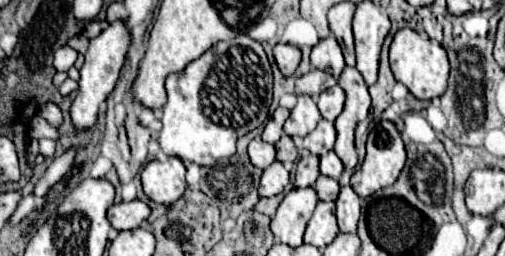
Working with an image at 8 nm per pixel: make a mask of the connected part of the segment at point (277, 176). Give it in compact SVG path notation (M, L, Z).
M274 161L270 167L264 169L262 173L262 179L260 179L260 187L258 187L258 193L262 197L272 197L272 195L278 195L290 181L290 173L288 169L280 163L280 161Z

